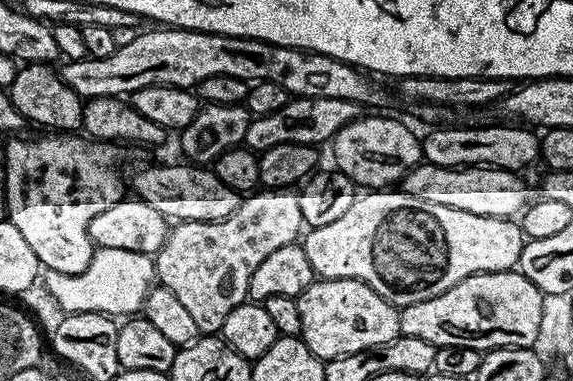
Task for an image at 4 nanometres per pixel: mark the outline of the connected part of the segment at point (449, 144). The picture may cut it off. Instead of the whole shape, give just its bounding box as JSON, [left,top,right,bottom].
[421,125,539,171]

